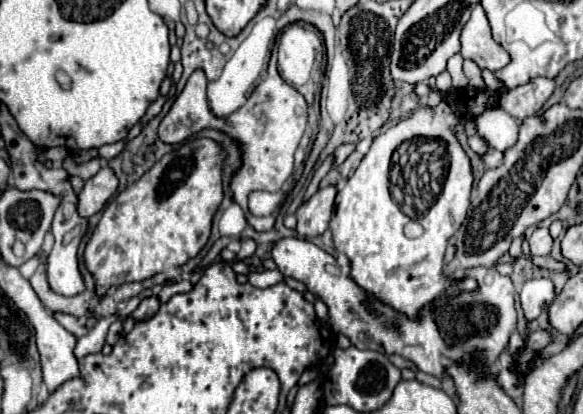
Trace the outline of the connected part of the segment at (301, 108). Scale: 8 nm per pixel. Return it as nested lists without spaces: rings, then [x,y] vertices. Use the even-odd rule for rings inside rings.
[[[275,62],[269,64],[267,76],[251,92],[247,102],[229,118],[225,118],[225,132],[241,140],[243,144],[243,166],[231,180],[233,200],[243,208],[247,222],[259,232],[271,230],[275,218],[257,218],[249,214],[247,196],[255,190],[267,190],[267,192],[281,190],[285,180],[293,174],[293,154],[305,132],[305,124],[307,124],[307,102],[295,88],[283,82]]]

